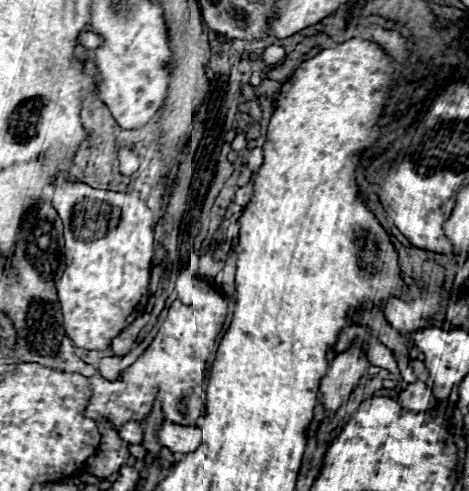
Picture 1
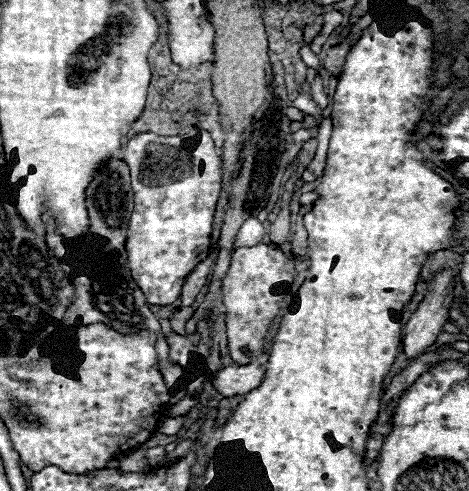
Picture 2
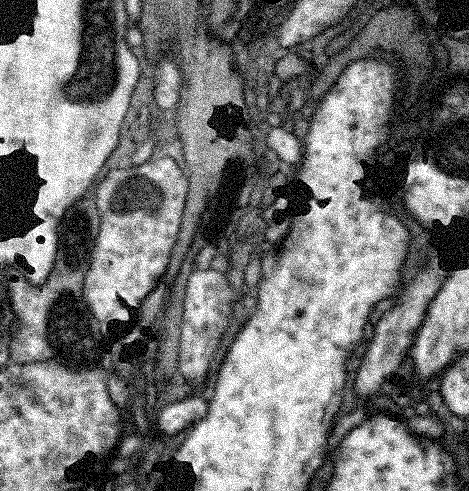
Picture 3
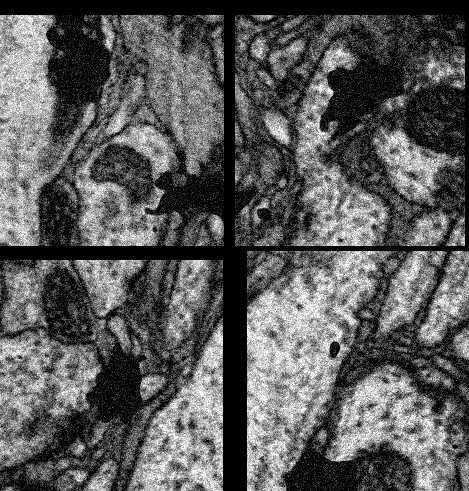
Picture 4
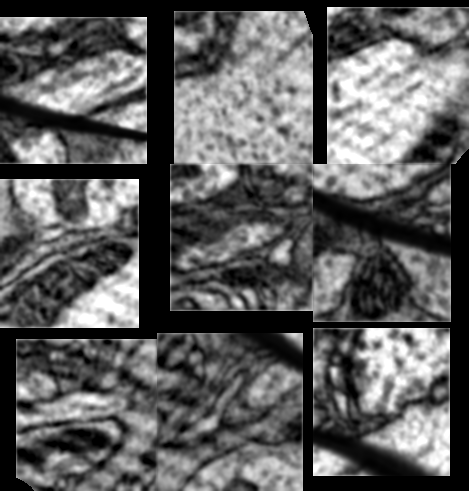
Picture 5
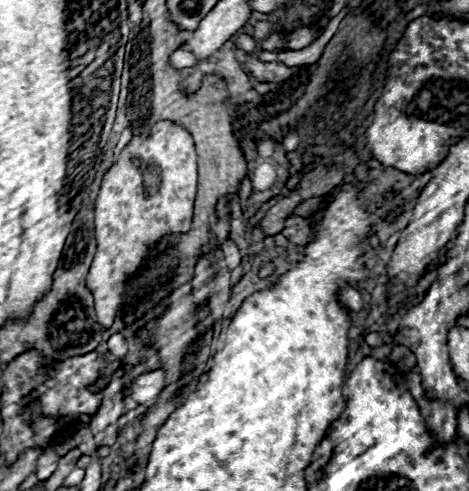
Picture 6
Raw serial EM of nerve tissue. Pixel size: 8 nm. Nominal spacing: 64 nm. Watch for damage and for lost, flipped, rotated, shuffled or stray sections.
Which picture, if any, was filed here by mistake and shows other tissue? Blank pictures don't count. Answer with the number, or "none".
none

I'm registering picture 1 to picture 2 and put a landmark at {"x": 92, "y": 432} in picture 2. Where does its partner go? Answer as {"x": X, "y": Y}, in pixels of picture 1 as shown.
{"x": 17, "y": 463}

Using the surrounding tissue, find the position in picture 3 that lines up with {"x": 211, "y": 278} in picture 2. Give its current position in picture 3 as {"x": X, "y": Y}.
{"x": 164, "y": 301}

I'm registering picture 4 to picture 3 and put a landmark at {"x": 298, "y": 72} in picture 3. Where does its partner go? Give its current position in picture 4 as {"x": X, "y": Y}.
{"x": 278, "y": 48}

